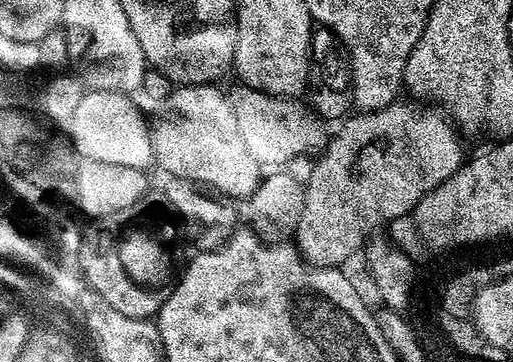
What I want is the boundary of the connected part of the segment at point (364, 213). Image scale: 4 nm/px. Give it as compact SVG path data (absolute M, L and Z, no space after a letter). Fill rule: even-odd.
M394 101L394 102L392 102L392 103L389 103L389 104L387 104L387 106L386 106L386 107L384 107L384 108L383 108L383 109L379 109L379 110L378 110L378 111L367 111L367 112L364 112L364 113L357 113L357 114L354 114L354 116L355 116L355 117L354 117L354 119L349 119L349 118L346 118L346 119L345 119L345 120L344 120L344 122L342 122L342 123L341 123L341 124L340 124L340 126L341 126L341 125L342 125L342 127L341 127L341 128L339 128L339 129L338 129L338 131L337 131L337 136L335 136L335 137L334 137L334 139L333 139L333 140L331 140L331 141L330 141L330 143L329 143L329 140L328 140L328 142L326 142L326 143L325 143L325 144L324 144L324 147L323 147L323 150L322 150L322 151L321 151L321 152L320 152L320 155L319 155L319 158L318 158L318 159L317 159L317 160L316 160L316 162L317 162L317 161L318 161L318 163L317 163L317 164L316 164L316 163L315 163L315 162L314 162L314 163L313 163L313 164L312 164L312 166L310 166L310 168L309 168L309 172L308 172L308 178L307 178L307 180L305 180L305 184L304 184L304 186L303 186L303 190L302 190L302 191L301 191L301 192L300 192L300 195L299 195L299 206L298 206L298 209L297 209L297 219L296 219L296 222L295 222L295 239L296 239L296 235L297 235L297 247L298 247L298 248L297 248L297 247L296 247L296 250L297 250L297 251L298 251L298 252L299 252L299 255L300 255L300 251L299 251L299 250L301 250L301 255L302 255L302 257L303 257L303 258L305 258L305 259L302 259L302 260L304 260L304 262L305 262L305 263L306 263L306 264L308 264L308 266L310 266L310 267L331 267L331 268L334 268L334 269L337 269L337 268L340 268L340 267L341 267L341 266L342 266L342 265L345 265L345 264L341 264L341 263L345 263L345 262L347 262L347 261L348 261L348 259L349 259L349 258L351 258L351 257L352 257L352 255L353 255L353 254L355 254L355 253L356 253L356 251L357 251L357 246L359 246L359 245L360 245L360 243L361 243L361 242L363 242L363 241L364 241L364 239L365 239L365 235L369 235L369 234L371 234L371 233L372 233L372 231L373 231L373 230L375 230L375 229L376 229L376 227L381 227L381 226L383 226L383 225L384 225L384 223L385 223L385 226L386 226L386 225L392 225L392 223L394 223L394 221L395 221L395 220L396 220L396 219L398 219L398 218L399 218L399 217L403 217L403 216L404 216L404 215L405 215L405 214L406 214L406 213L408 213L408 212L409 212L409 211L412 211L412 209L413 209L413 207L414 207L414 205L416 205L416 204L417 204L417 203L418 203L418 201L420 201L420 200L421 200L421 198L423 198L423 197L424 197L424 195L425 195L425 194L427 194L427 192L429 192L429 191L434 191L434 190L435 190L435 189L436 189L436 187L437 187L437 186L439 186L439 184L441 184L441 183L442 183L442 182L443 182L443 181L447 181L447 180L448 180L448 179L449 179L449 178L451 178L451 177L452 177L452 176L453 176L453 175L454 175L454 173L455 173L455 172L456 172L456 171L457 171L457 170L459 170L459 169L460 169L460 167L461 167L461 166L462 166L462 164L463 164L463 163L465 163L465 162L466 162L466 159L467 159L467 154L466 154L466 155L465 155L465 151L464 151L464 149L463 149L463 148L461 148L461 142L463 142L463 139L462 139L462 136L461 136L461 135L460 135L460 134L459 134L459 131L458 131L458 128L457 128L457 127L456 127L456 126L454 126L454 124L453 124L453 123L452 123L452 122L450 122L450 120L449 120L449 119L448 119L448 118L446 118L446 119L447 119L447 120L445 120L445 119L440 119L440 117L439 117L439 116L437 116L437 115L432 115L432 113L431 113L431 112L429 112L429 111L424 111L424 109L425 109L425 110L429 110L429 109L426 109L426 108L425 108L425 107L424 107L424 106L421 106L421 105L413 105L413 106L417 106L417 107L408 107L408 105L407 105L407 104L405 104L405 103L401 103L401 102L402 102L402 101Z

